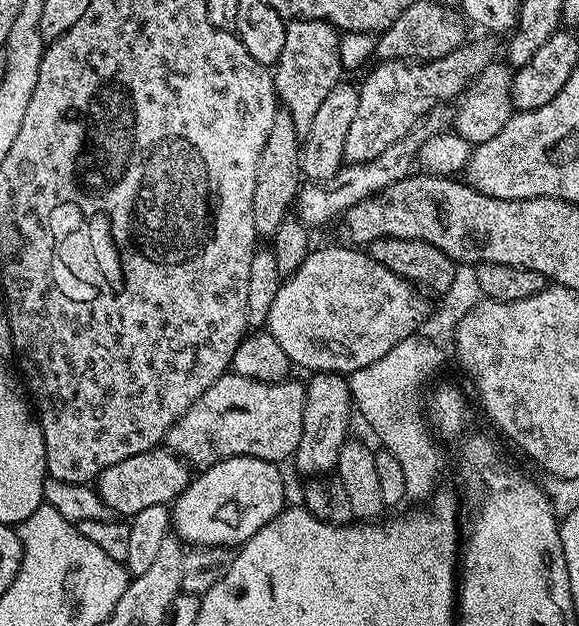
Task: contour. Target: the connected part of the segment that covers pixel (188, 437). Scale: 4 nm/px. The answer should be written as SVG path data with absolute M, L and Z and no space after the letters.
M235 372L223 374L179 420L168 429L166 439L167 449L171 450L177 458L196 468L207 468L218 464L227 458L261 458L267 462L283 463L283 458L291 459L298 448L298 440L302 440L302 416L304 415L305 383L292 382L259 382Z

